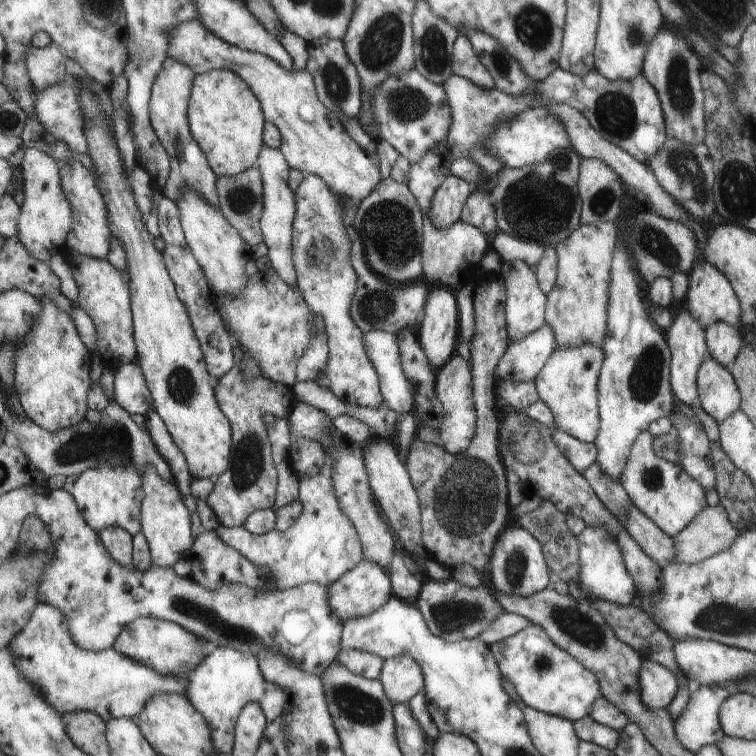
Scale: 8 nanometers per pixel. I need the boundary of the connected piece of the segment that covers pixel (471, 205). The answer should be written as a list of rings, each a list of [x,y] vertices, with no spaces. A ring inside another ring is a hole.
[[[475,190],[467,198],[467,202],[463,204],[463,212],[461,212],[461,220],[459,222],[475,226],[483,234],[495,232],[497,218],[495,218],[495,208],[493,206],[495,204],[491,200],[491,192],[479,192],[479,190]]]

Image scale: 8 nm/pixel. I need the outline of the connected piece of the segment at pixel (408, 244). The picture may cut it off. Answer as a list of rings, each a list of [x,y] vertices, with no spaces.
[[[383,178],[375,190],[371,190],[359,204],[357,204],[357,214],[353,218],[353,230],[359,234],[359,242],[363,244],[365,250],[365,262],[371,266],[371,270],[375,274],[379,274],[383,280],[393,282],[393,284],[413,284],[415,280],[423,280],[423,266],[421,266],[421,240],[423,234],[417,232],[415,228],[415,216],[423,214],[423,208],[419,206],[419,202],[415,200],[415,196],[411,194],[407,184],[397,184],[391,178]]]

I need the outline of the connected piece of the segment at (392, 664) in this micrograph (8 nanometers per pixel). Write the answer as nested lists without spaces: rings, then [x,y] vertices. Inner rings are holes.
[[[395,656],[385,660],[379,680],[385,696],[395,704],[407,704],[419,690],[423,690],[425,678],[421,666],[409,656]]]

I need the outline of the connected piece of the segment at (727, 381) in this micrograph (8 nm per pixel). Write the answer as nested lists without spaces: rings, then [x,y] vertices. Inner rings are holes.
[[[707,358],[697,372],[699,408],[719,424],[741,410],[741,390],[733,374],[719,362]]]

